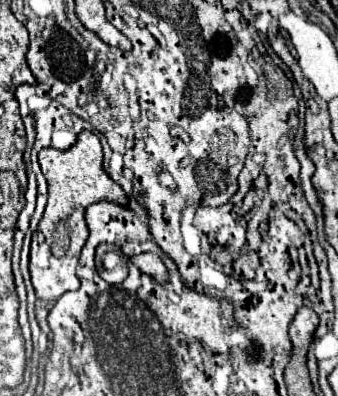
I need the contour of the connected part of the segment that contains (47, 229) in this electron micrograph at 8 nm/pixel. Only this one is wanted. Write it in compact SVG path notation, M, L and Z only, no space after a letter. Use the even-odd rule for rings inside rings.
M80 131L76 143L66 151L56 151L52 147L42 149L38 153L38 161L42 173L48 181L48 203L44 217L38 225L44 241L38 247L38 255L30 257L30 277L36 289L36 319L40 327L48 327L46 317L48 311L54 307L56 299L80 287L76 277L76 265L80 259L80 249L86 241L82 241L82 231L86 231L84 211L90 203L96 201L116 201L126 205L126 195L118 183L114 183L106 171L102 169L102 147L100 139L92 131ZM68 247L68 249L66 249Z

